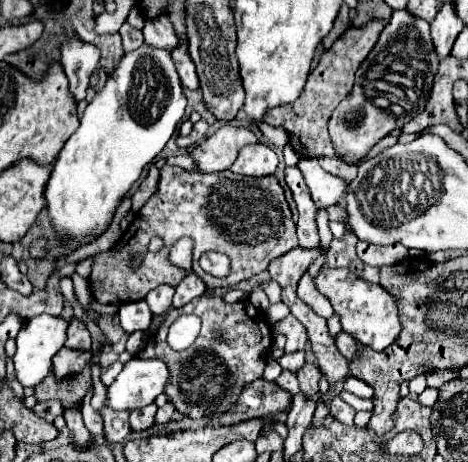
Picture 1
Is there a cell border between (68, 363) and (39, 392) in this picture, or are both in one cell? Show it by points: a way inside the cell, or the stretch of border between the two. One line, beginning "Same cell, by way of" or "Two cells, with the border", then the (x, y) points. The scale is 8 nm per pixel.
Two cells, with the border (52, 373), (55, 375), (55, 378), (58, 379), (70, 378), (71, 376), (80, 374), (87, 367), (88, 364)

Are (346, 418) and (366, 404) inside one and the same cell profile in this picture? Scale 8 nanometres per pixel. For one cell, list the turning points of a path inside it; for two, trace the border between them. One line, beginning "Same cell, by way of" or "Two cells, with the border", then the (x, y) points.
Two cells, with the border (339, 395), (340, 398), (344, 402), (346, 402), (346, 404), (352, 406), (352, 408), (354, 408), (356, 412)

